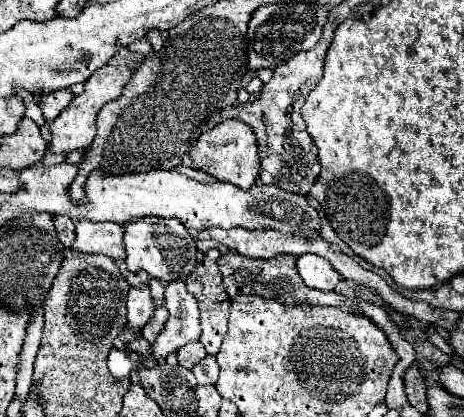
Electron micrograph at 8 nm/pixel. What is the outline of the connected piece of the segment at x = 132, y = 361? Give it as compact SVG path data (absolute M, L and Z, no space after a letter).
M112 349L108 357L108 367L114 377L128 377L132 367L140 367L140 359L136 353L124 353L124 351Z

